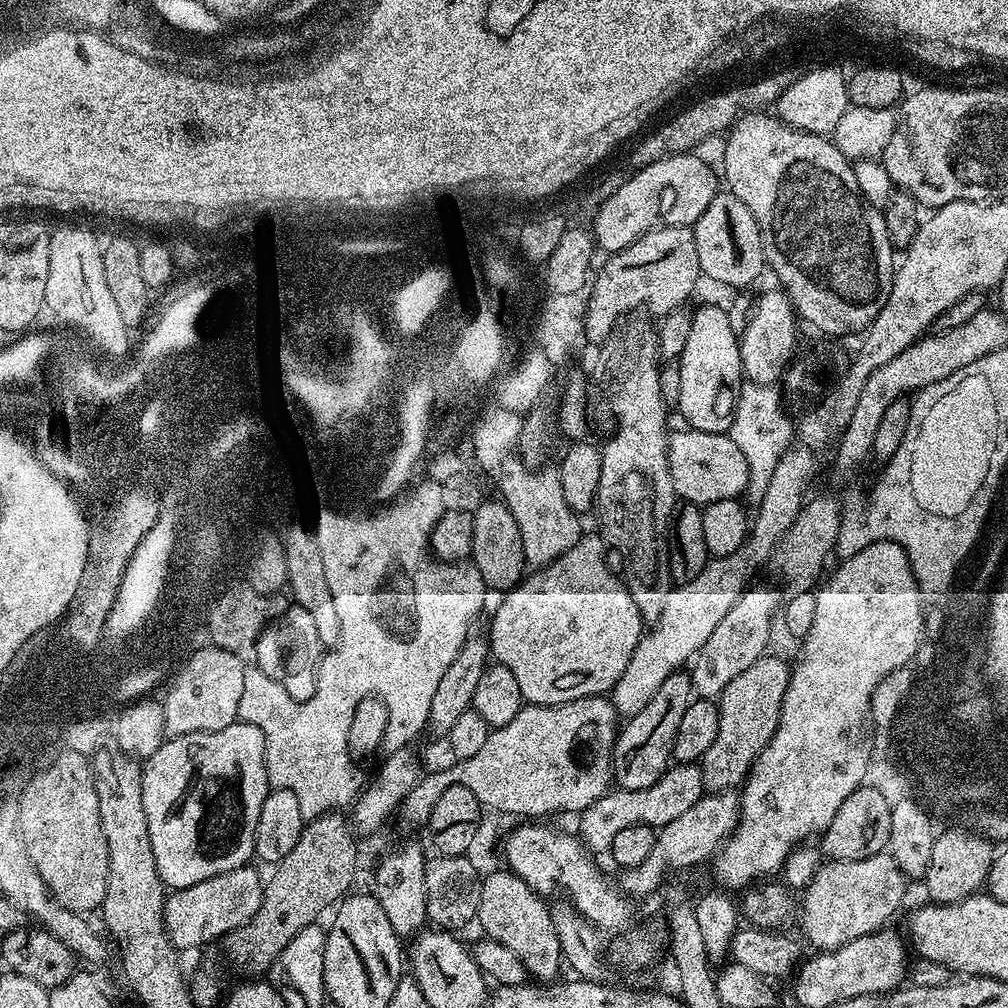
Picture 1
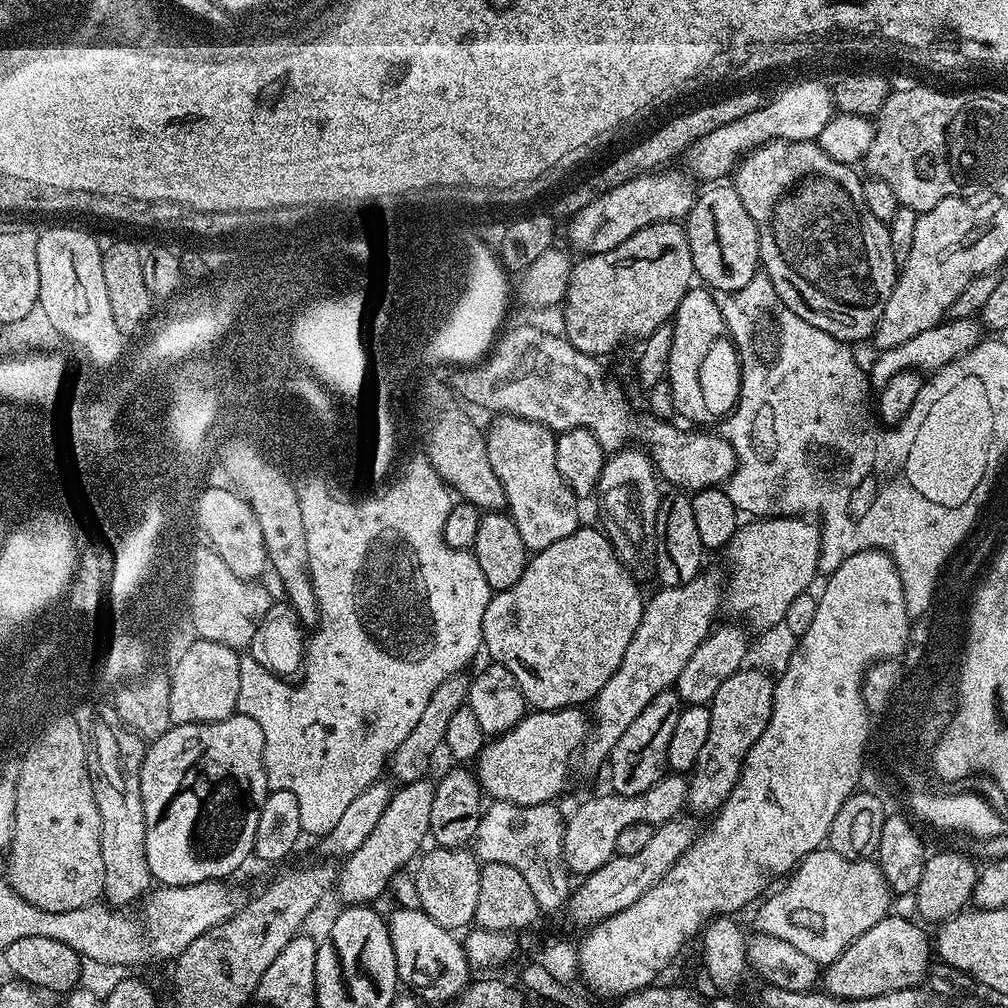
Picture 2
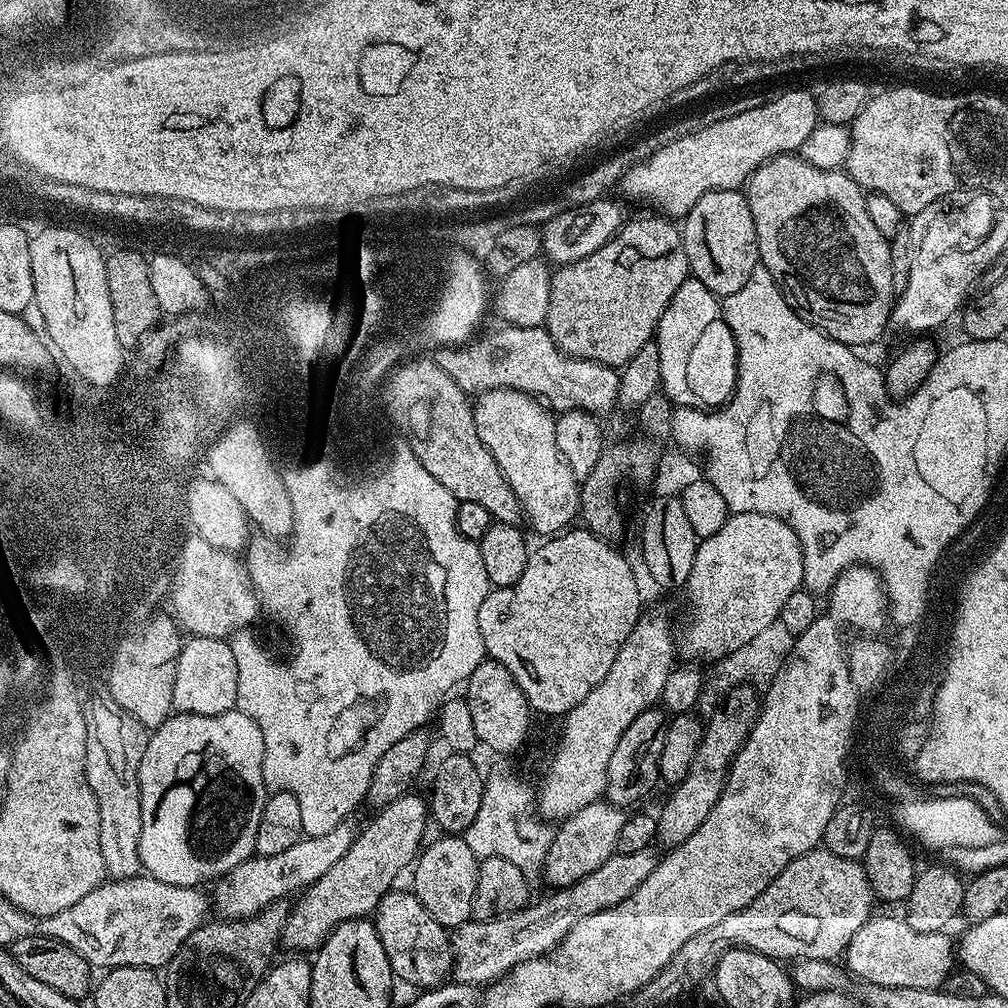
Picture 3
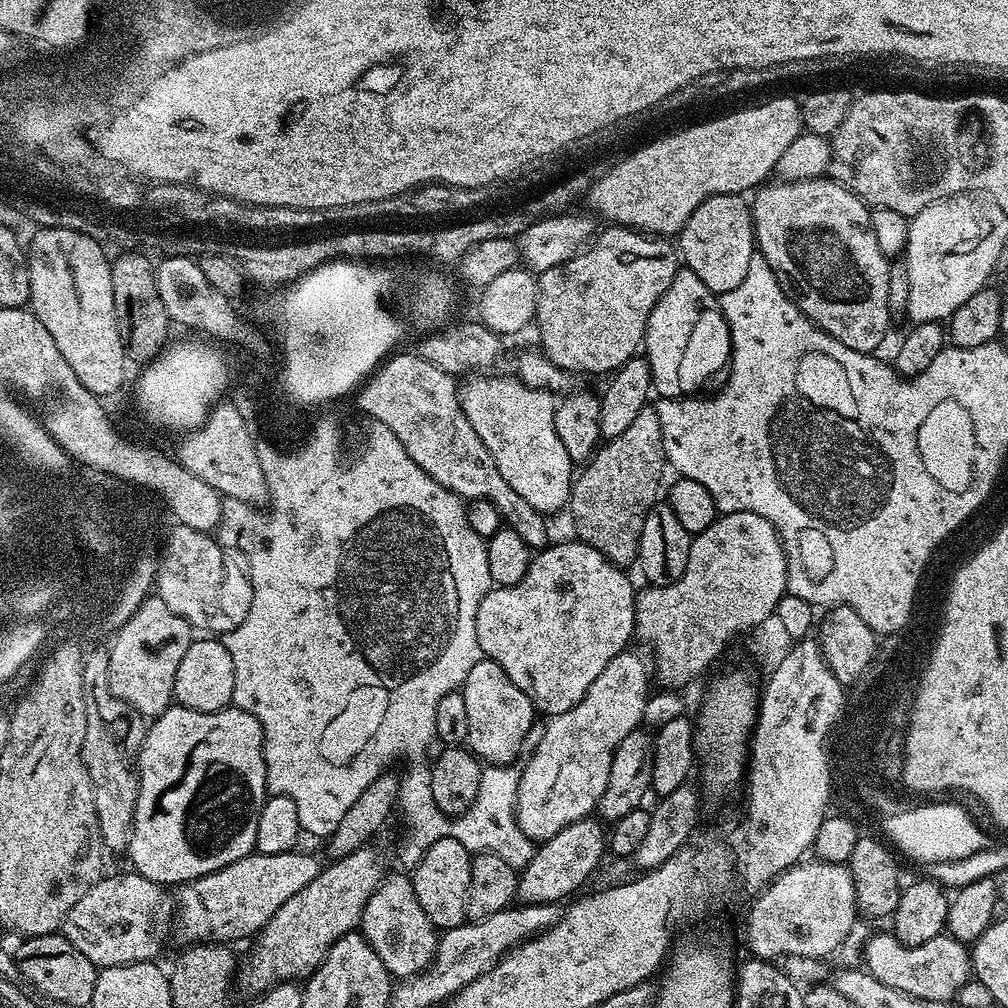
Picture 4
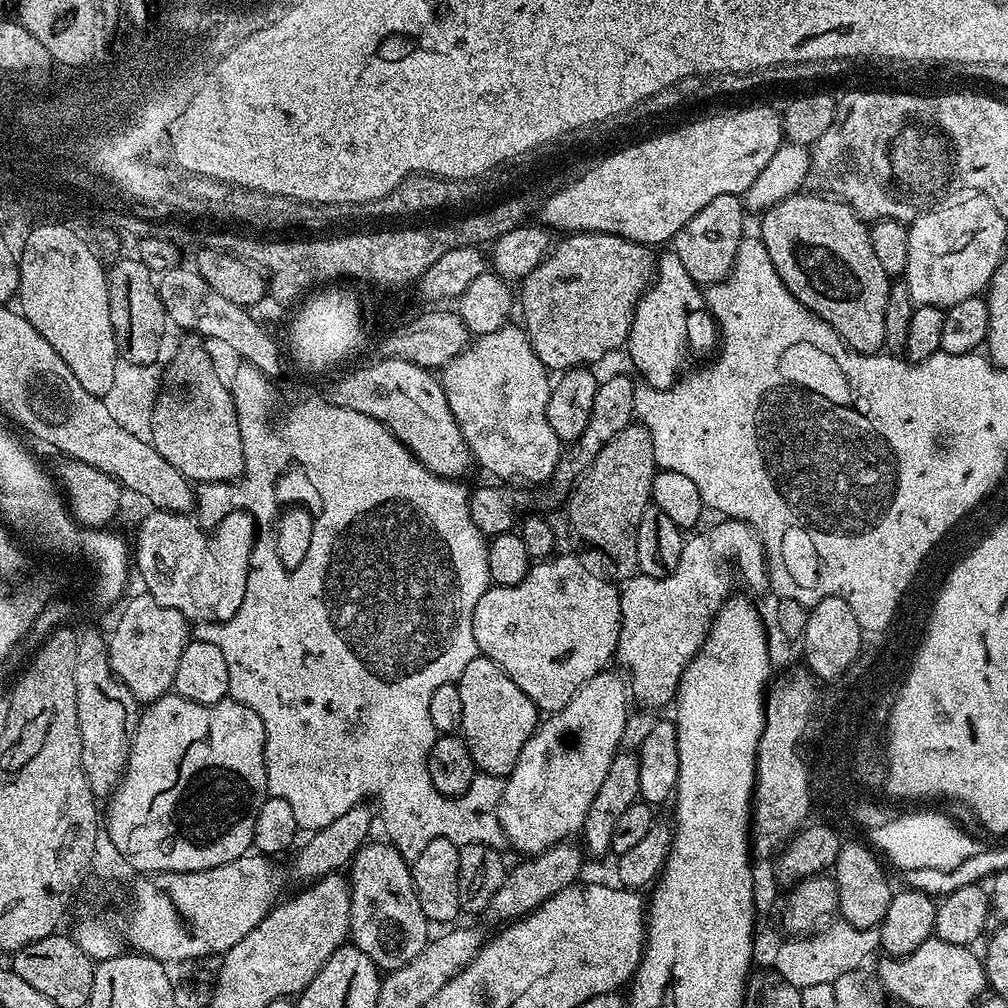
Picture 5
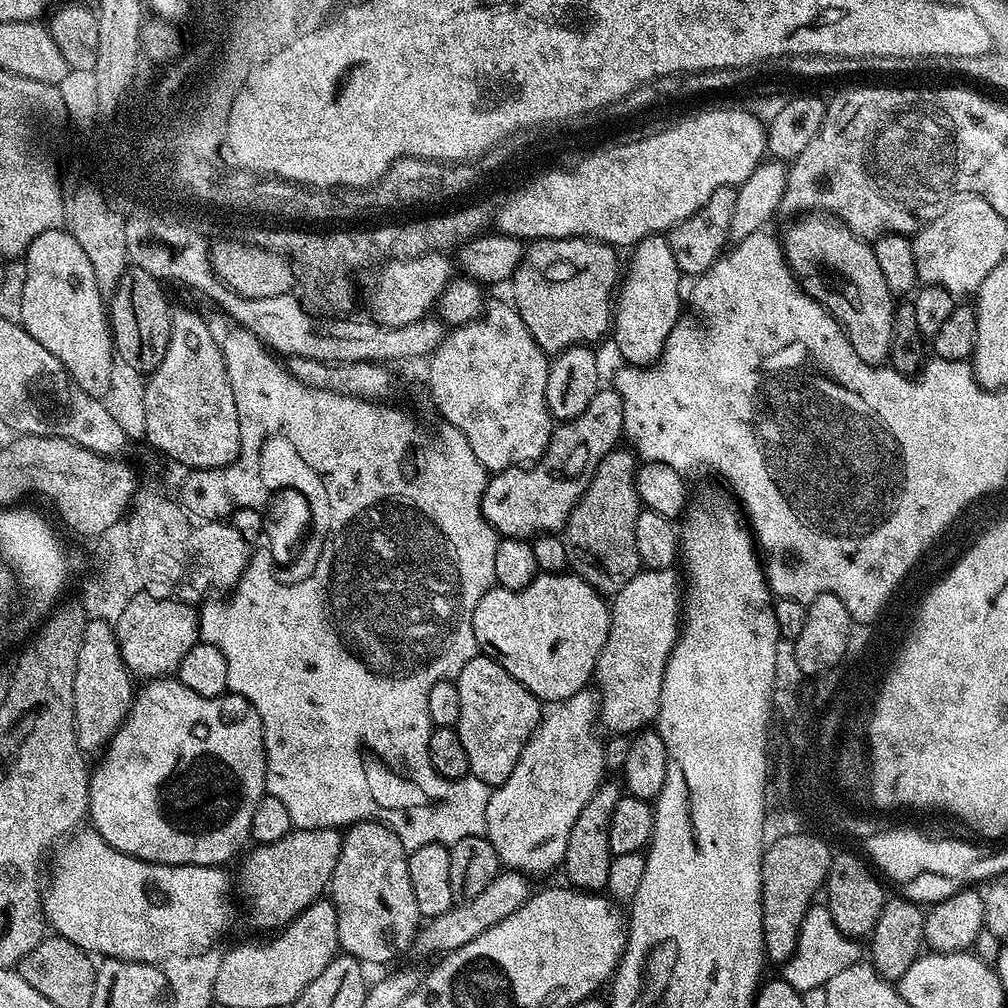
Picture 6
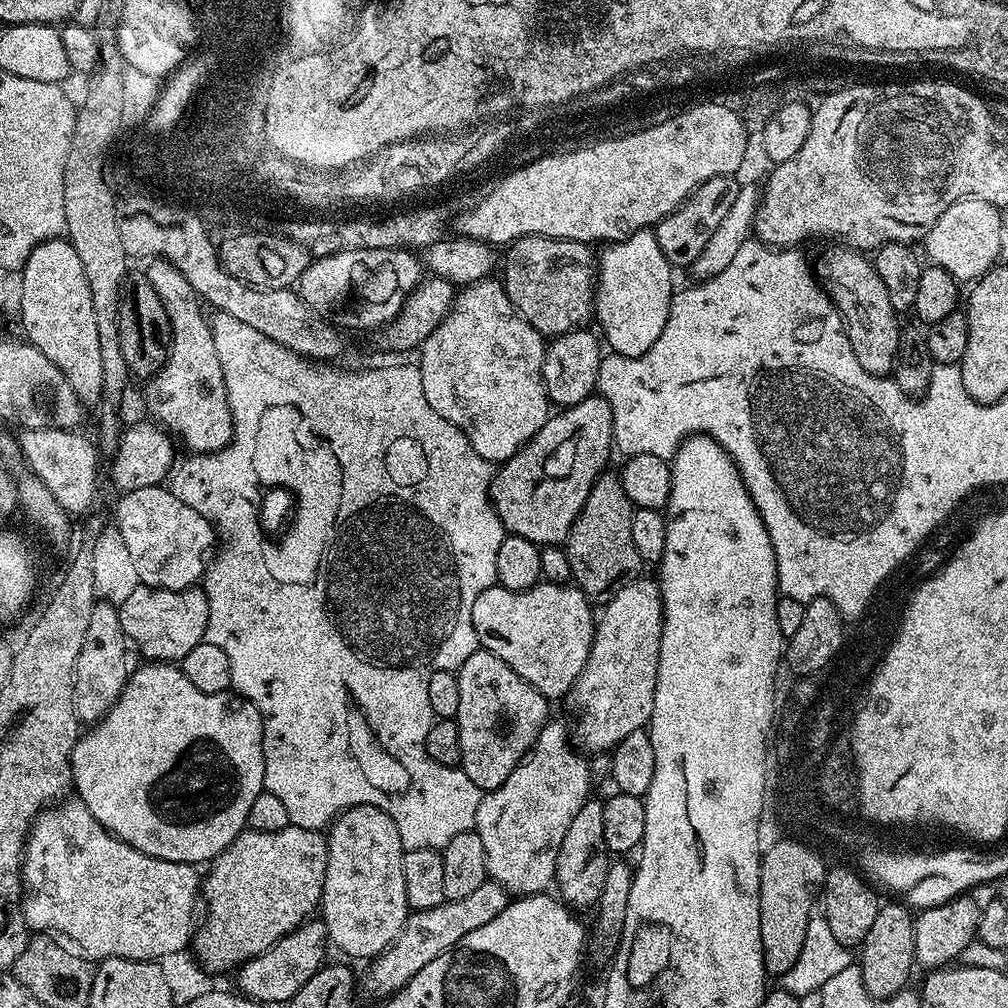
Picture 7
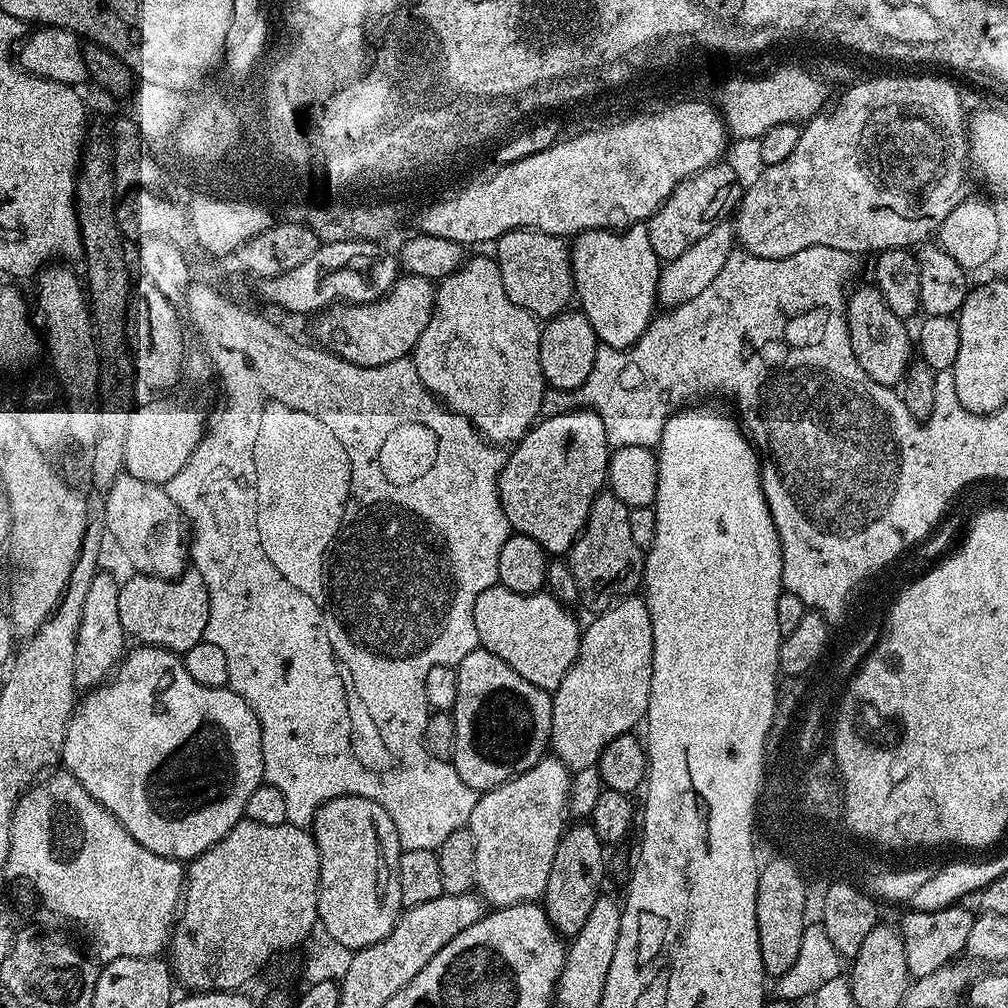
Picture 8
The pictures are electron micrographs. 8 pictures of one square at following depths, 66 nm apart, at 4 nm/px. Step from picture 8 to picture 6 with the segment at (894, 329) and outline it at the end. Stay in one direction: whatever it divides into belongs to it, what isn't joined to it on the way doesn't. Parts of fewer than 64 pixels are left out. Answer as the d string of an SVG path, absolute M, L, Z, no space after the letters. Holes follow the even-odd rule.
M810 212L793 220L796 221L782 236L784 258L792 267L792 275L802 290L840 323L862 362L883 365L890 354L894 297L886 286L886 278L882 278L871 243L865 237L854 235L835 216Z

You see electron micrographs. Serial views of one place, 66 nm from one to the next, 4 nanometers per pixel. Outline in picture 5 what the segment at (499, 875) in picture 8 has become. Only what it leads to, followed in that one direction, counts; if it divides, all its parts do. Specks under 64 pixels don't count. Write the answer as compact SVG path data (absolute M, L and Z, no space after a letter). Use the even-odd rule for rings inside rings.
M612 671L594 674L594 678L590 678L590 682L586 682L586 686L582 686L582 690L578 690L578 694L574 694L574 698L570 698L562 710L551 713L545 719L548 721L545 724L543 721L537 727L526 746L522 746L522 754L514 770L504 780L504 793L498 806L500 825L505 841L524 852L520 854L525 857L537 856L547 848L567 841L575 832L577 835L583 829L586 810L590 810L590 802L594 802L594 794L598 794L606 778L606 770L610 770L610 762L614 762L621 749L622 730L630 715L630 688L619 671Z

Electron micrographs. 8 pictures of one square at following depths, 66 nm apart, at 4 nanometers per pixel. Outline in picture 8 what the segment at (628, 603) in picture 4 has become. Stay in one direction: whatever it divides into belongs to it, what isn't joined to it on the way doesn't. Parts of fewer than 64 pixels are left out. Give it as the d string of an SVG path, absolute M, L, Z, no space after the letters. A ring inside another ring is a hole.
M497 586L482 590L482 594L478 594L478 598L474 602L474 630L478 630L479 647L502 658L502 662L506 662L506 666L510 666L510 670L518 670L518 674L522 674L522 678L526 678L526 682L534 682L534 686L551 694L556 691L562 678L566 678L570 666L574 666L580 649L582 624L579 624L568 612L571 611L547 591L531 592L527 596L518 594L509 588Z

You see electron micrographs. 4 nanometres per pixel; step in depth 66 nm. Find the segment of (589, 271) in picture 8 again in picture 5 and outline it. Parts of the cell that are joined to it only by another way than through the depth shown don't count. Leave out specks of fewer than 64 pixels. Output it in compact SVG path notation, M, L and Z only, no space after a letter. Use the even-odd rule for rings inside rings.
M675 250L664 251L668 252L662 253L661 256L659 253L654 264L654 279L647 291L636 301L628 326L626 353L628 352L629 358L632 359L633 366L640 371L640 376L644 379L641 381L649 388L670 388L676 383L682 372L680 367L684 364L684 351L687 350L688 344L696 352L710 351L709 353L718 344L716 319L712 317L712 311L708 309L708 304L704 301L701 285L694 283L690 274L686 274L686 266L682 266Z

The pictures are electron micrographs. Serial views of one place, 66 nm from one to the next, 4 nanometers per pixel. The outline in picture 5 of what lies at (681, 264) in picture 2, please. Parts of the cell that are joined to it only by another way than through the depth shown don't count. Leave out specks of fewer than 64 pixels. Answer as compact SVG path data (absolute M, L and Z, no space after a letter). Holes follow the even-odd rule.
M578 232L563 238L561 244L553 243L541 264L524 277L520 292L518 288L518 308L524 311L522 327L528 333L534 354L549 370L596 366L607 352L623 349L628 342L632 309L645 291L654 268L654 252L647 244L601 232Z

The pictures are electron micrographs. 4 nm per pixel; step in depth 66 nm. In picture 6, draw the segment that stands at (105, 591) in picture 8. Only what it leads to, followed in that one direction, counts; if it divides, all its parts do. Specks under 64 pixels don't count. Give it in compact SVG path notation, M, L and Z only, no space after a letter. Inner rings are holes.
M88 620L84 625L84 641L76 655L73 706L76 714L76 737L81 752L103 753L108 743L124 724L134 699L133 677L120 653L116 629L106 621Z

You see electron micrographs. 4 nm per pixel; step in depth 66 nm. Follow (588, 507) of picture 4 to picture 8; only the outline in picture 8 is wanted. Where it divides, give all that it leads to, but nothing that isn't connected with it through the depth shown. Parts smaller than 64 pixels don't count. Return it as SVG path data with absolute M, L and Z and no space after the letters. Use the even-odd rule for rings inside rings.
M601 491L590 506L590 514L580 536L572 544L566 561L577 583L579 603L588 607L592 614L612 608L641 587L644 578L646 552L634 542L630 530L630 510L613 492Z

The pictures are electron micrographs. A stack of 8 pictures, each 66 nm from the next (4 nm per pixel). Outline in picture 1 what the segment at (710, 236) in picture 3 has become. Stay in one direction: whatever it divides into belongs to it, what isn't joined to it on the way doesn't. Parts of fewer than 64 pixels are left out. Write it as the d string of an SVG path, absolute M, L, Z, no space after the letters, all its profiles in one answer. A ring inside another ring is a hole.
M727 190L717 191L710 206L702 210L702 218L698 218L692 228L694 246L698 250L698 262L701 273L712 280L717 280L720 284L729 284L732 288L744 288L747 284L752 284L760 276L760 271L765 271L766 261L764 259L764 247L762 238L758 230L758 222L754 222L754 214L738 198Z

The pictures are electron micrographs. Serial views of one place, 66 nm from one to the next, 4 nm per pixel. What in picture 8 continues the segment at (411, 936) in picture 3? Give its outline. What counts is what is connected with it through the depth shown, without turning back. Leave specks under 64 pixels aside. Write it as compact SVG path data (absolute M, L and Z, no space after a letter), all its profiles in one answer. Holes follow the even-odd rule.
M339 796L316 810L310 831L320 855L319 927L349 950L382 942L404 908L398 882L402 849L390 814L370 798Z

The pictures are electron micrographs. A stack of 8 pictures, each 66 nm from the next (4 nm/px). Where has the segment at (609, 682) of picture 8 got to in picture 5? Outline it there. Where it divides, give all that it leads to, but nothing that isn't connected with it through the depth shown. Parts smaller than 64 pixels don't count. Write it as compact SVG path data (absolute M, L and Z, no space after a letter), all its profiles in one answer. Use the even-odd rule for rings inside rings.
M724 518L719 521L721 524L716 524L713 528L708 528L705 532L697 531L697 536L689 535L684 542L684 549L682 550L682 558L678 562L678 566L668 576L662 578L654 578L653 576L645 576L637 574L630 580L623 581L620 588L620 633L618 634L618 646L616 647L615 659L620 660L619 667L621 669L628 668L626 671L626 680L630 685L630 692L633 697L636 696L640 700L644 700L643 707L648 710L657 710L663 704L671 705L676 698L676 687L680 685L682 674L686 670L686 666L691 660L700 653L701 646L704 645L704 639L708 636L708 631L712 628L712 622L716 619L716 614L719 612L725 600L729 599L730 591L728 592L728 583L732 580L732 568L728 564L737 564L740 567L740 572L752 584L764 584L766 580L766 561L764 558L764 547L760 541L760 535L755 532L742 520L733 520L731 518Z

